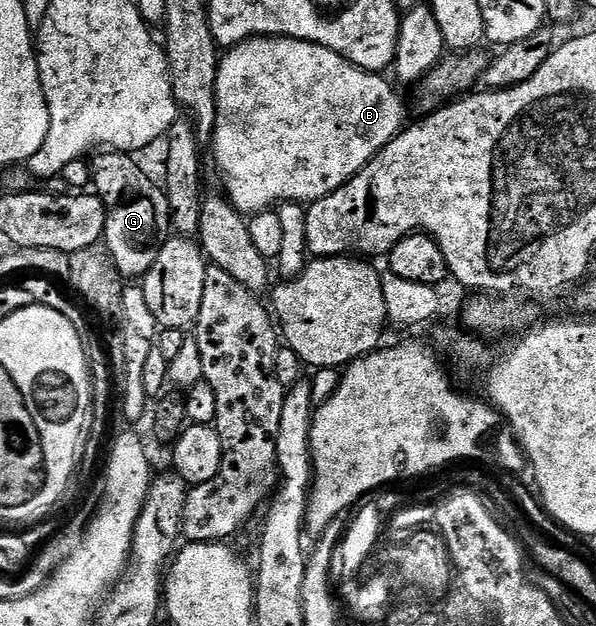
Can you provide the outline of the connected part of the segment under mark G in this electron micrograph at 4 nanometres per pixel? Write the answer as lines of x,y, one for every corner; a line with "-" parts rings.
101,151
90,162
92,186
97,189
98,198
107,206
103,243
116,269
125,279
144,278
172,228
166,191
134,159
128,152

